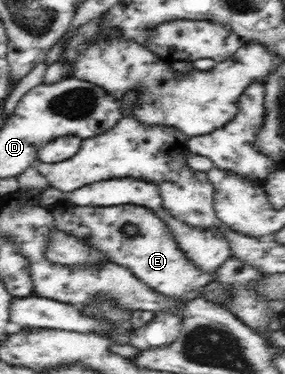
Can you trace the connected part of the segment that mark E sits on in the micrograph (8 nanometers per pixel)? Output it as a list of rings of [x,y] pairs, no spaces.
[[[64,201],[50,207],[53,213],[55,228],[85,240],[87,245],[97,249],[109,260],[128,268],[144,284],[157,292],[179,301],[193,300],[200,296],[202,288],[214,280],[213,274],[199,270],[177,246],[168,226],[149,208],[126,204],[121,206],[77,206]]]

